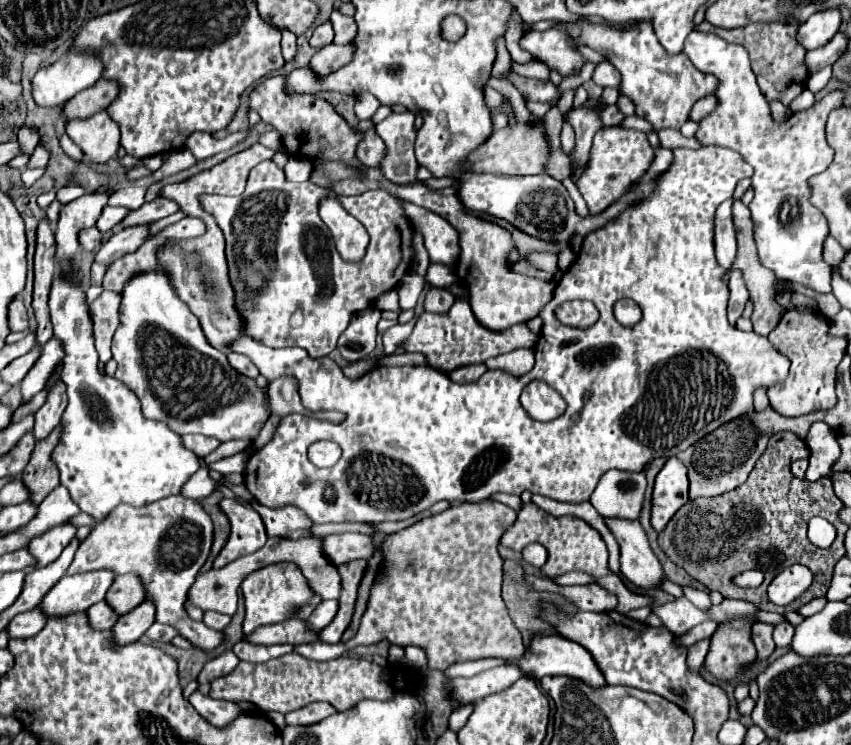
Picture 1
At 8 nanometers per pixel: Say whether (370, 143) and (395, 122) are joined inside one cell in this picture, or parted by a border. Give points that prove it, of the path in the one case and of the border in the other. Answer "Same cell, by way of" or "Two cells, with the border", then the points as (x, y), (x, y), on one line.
Two cells, with the border (374, 129), (376, 130), (376, 133), (381, 137), (381, 140), (384, 141), (385, 145), (385, 155), (384, 158), (381, 158), (379, 167)

